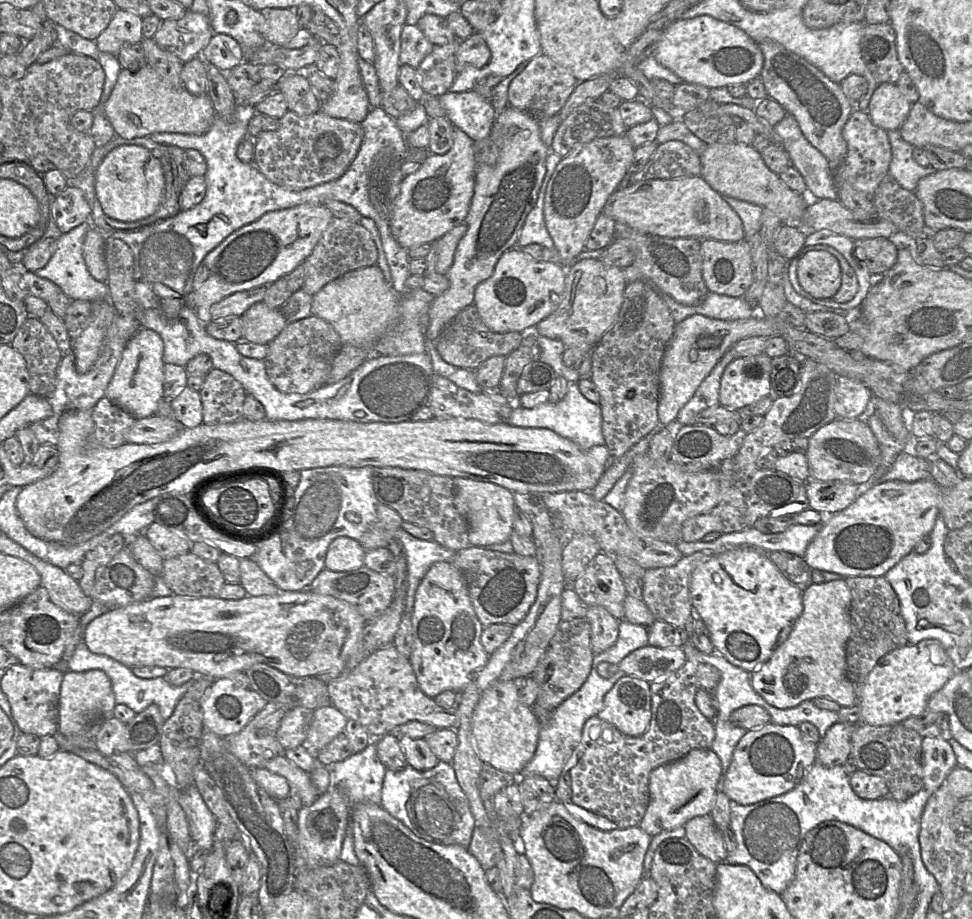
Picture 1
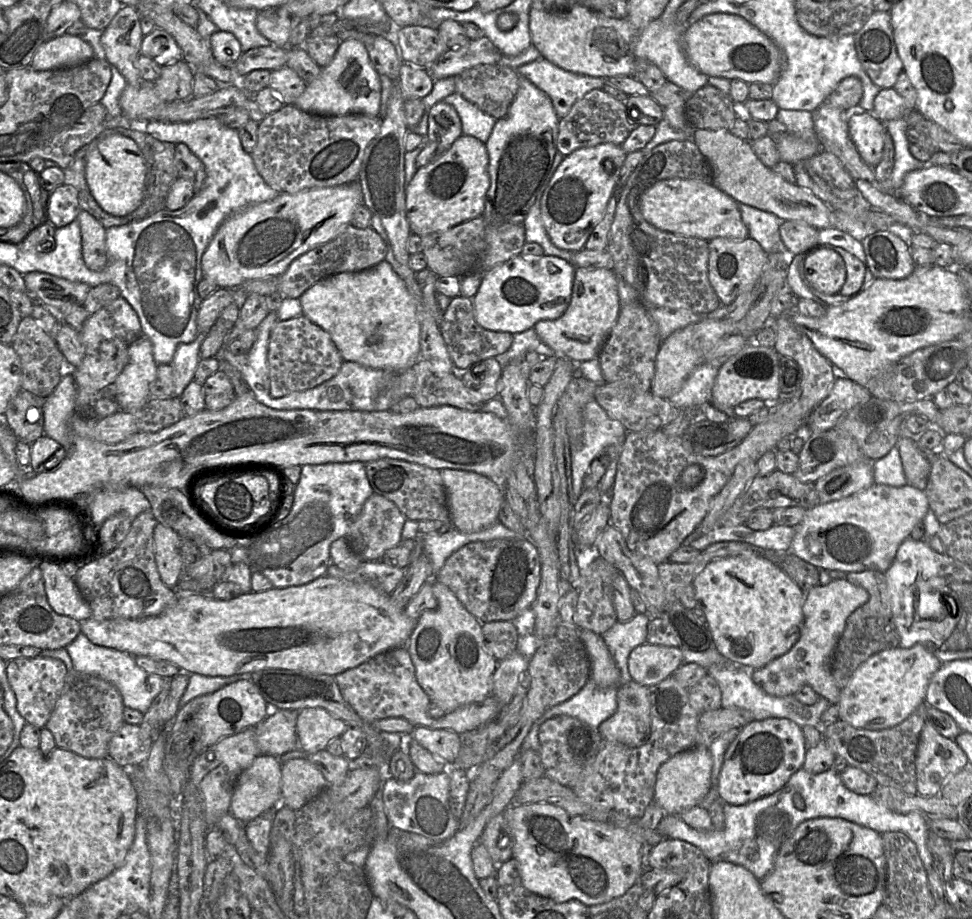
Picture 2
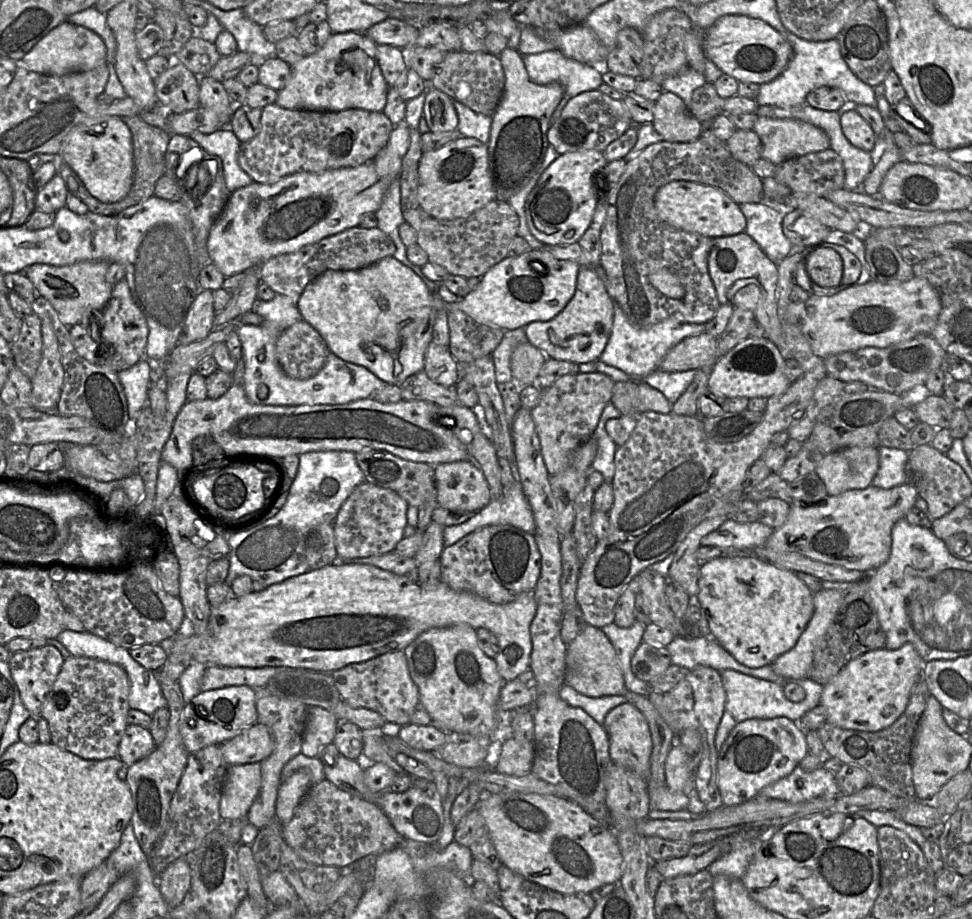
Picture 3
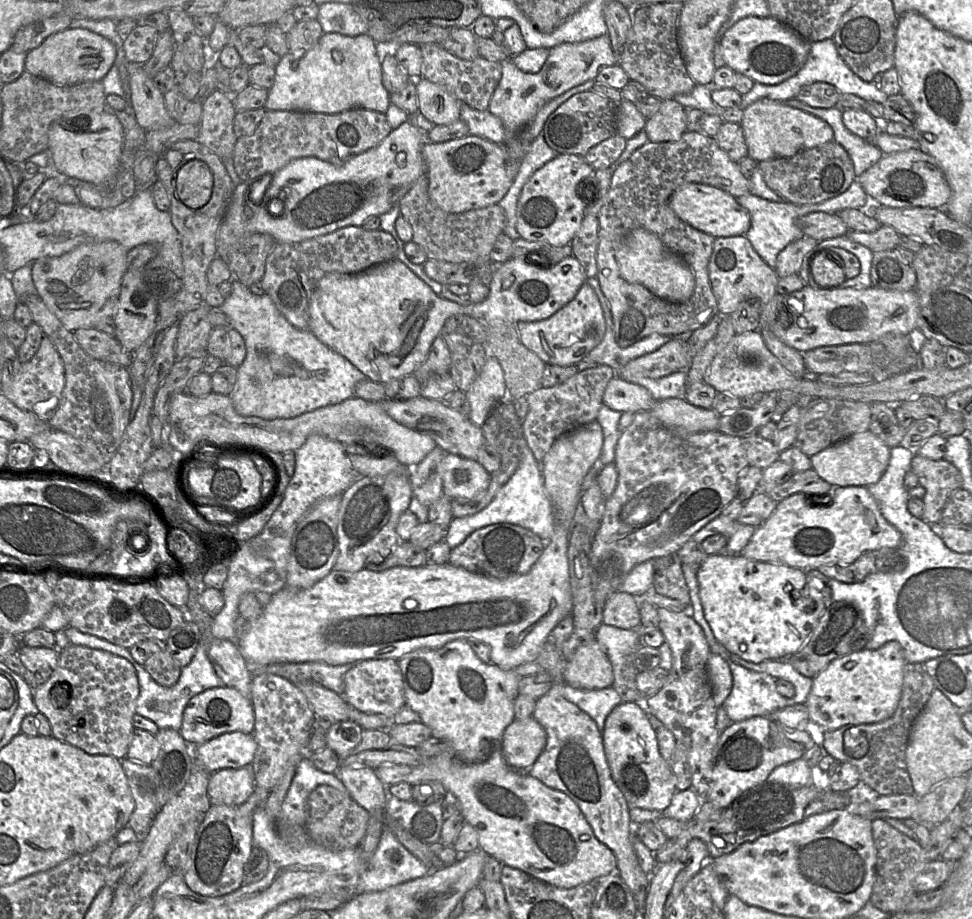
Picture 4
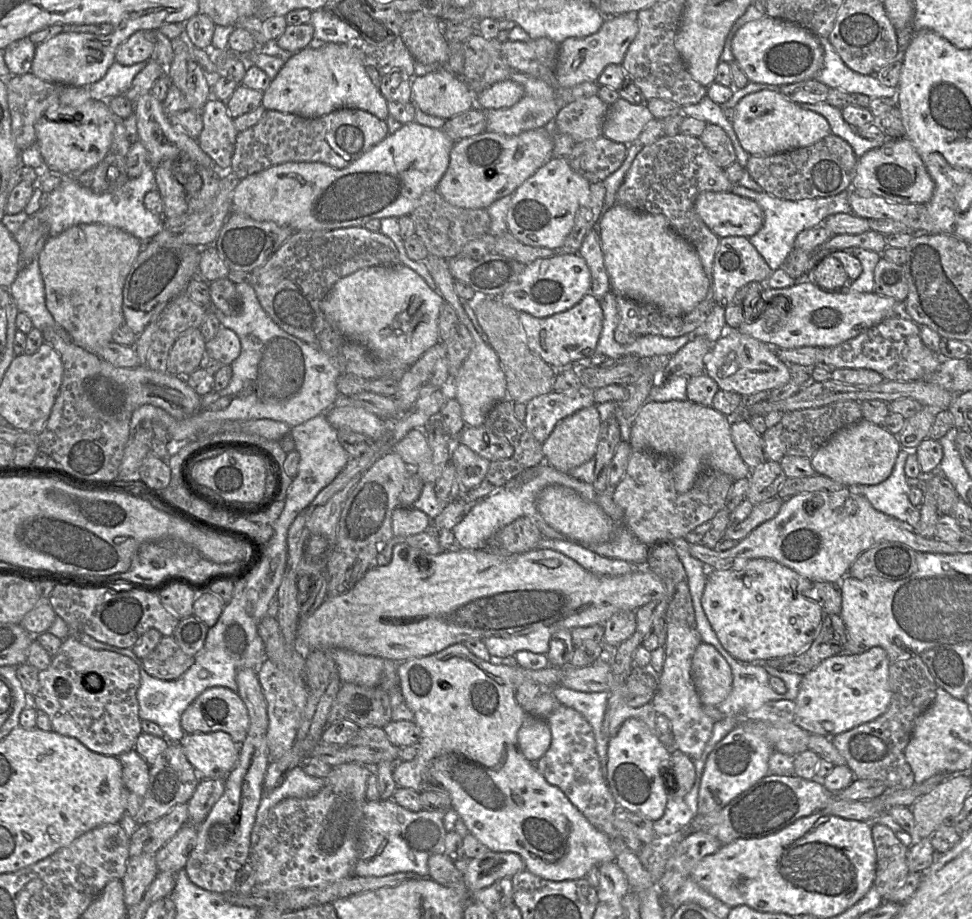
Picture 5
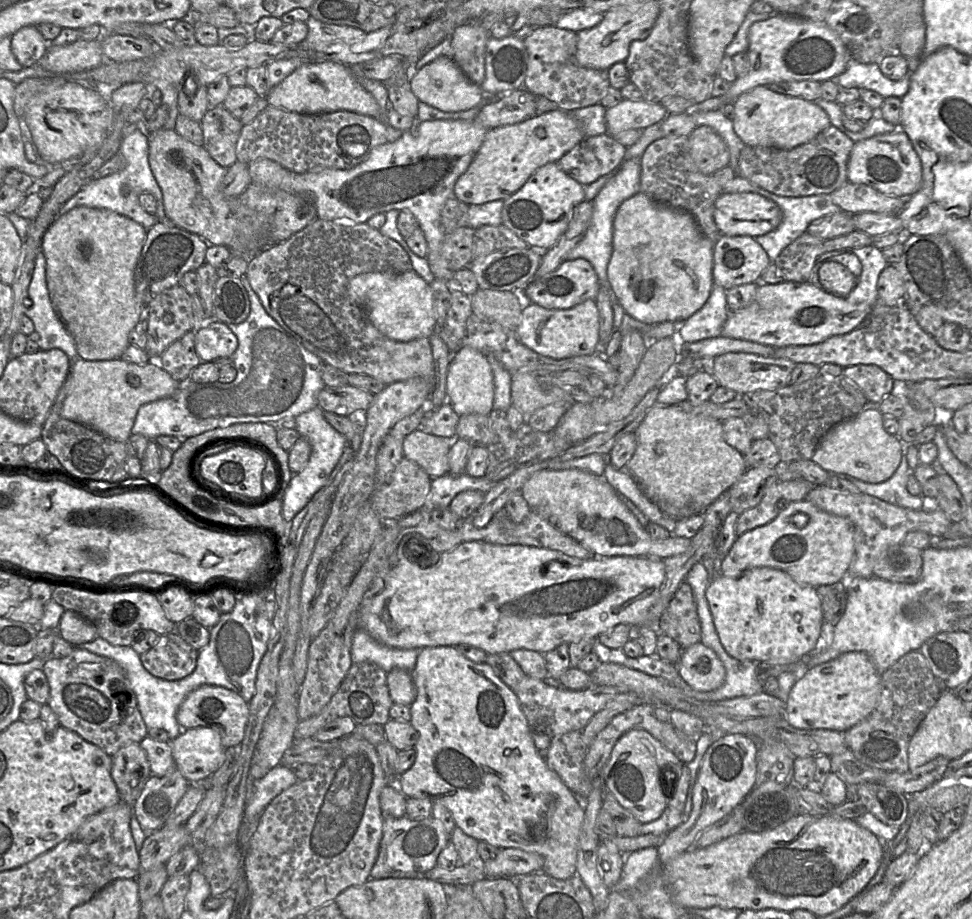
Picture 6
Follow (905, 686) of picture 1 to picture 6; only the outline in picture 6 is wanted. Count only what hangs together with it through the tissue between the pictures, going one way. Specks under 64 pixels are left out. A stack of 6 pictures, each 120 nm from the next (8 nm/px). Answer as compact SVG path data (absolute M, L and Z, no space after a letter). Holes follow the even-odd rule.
M847 652L808 670L792 687L786 703L786 720L802 730L846 732L866 719L880 696L881 675L864 652Z

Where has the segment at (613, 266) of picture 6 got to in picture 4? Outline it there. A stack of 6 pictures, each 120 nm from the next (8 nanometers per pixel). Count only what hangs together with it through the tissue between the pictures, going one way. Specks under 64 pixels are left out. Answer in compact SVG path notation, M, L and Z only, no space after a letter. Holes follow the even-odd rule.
M636 229L622 241L615 253L622 278L631 284L640 284L651 293L669 302L686 302L693 294L695 279L691 269L679 256L664 246L652 232Z

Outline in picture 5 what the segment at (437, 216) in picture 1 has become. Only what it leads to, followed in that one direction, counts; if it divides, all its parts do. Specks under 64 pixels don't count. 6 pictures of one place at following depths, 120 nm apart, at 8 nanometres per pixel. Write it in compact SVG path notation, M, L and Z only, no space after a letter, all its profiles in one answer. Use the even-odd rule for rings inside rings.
M546 127L516 136L483 132L460 139L451 149L448 168L436 189L453 206L486 209L496 200L513 195L527 178L545 165L553 157L553 146L552 134Z

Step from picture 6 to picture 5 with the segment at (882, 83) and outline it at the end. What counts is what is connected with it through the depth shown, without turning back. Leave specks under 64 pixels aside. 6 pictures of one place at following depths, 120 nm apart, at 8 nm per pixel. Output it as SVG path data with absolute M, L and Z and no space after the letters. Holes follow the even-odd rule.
M818 37L824 51L823 66L813 79L829 88L837 88L851 93L861 93L874 97L896 99L898 87L881 84L874 75L863 75L851 70L843 62L828 37Z

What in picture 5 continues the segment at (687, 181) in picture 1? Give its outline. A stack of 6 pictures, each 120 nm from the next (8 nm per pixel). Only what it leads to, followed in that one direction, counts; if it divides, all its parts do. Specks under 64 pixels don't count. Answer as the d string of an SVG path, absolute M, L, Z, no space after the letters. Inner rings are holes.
M705 191L698 195L695 209L719 238L749 238L762 228L764 222L763 211L755 201L733 192Z

